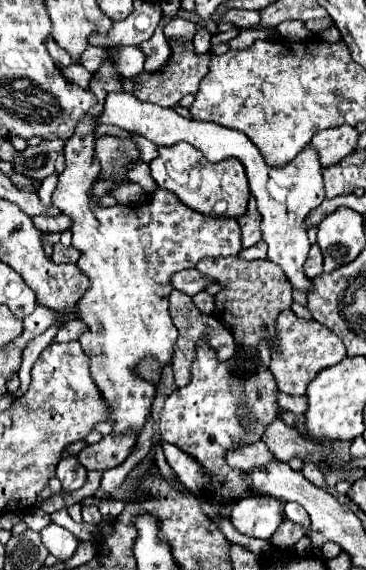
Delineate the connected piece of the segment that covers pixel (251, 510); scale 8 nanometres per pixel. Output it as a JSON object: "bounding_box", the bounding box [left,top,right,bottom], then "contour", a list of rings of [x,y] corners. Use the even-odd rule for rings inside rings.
{"bounding_box":[230,495,284,539],"contour":[[[254,495],[234,503],[230,519],[232,525],[250,537],[270,539],[272,533],[280,527],[284,517],[284,499],[268,497],[268,495]]]}

